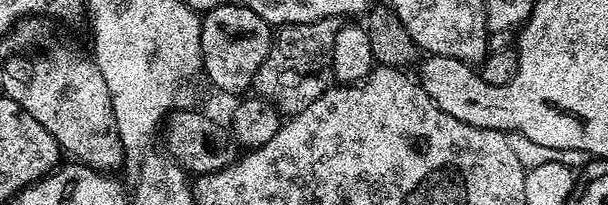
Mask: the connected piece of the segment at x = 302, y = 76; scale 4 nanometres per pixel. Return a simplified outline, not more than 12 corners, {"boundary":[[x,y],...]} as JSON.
{"boundary":[[336,19],[285,23],[254,91],[281,116],[333,82]]}

